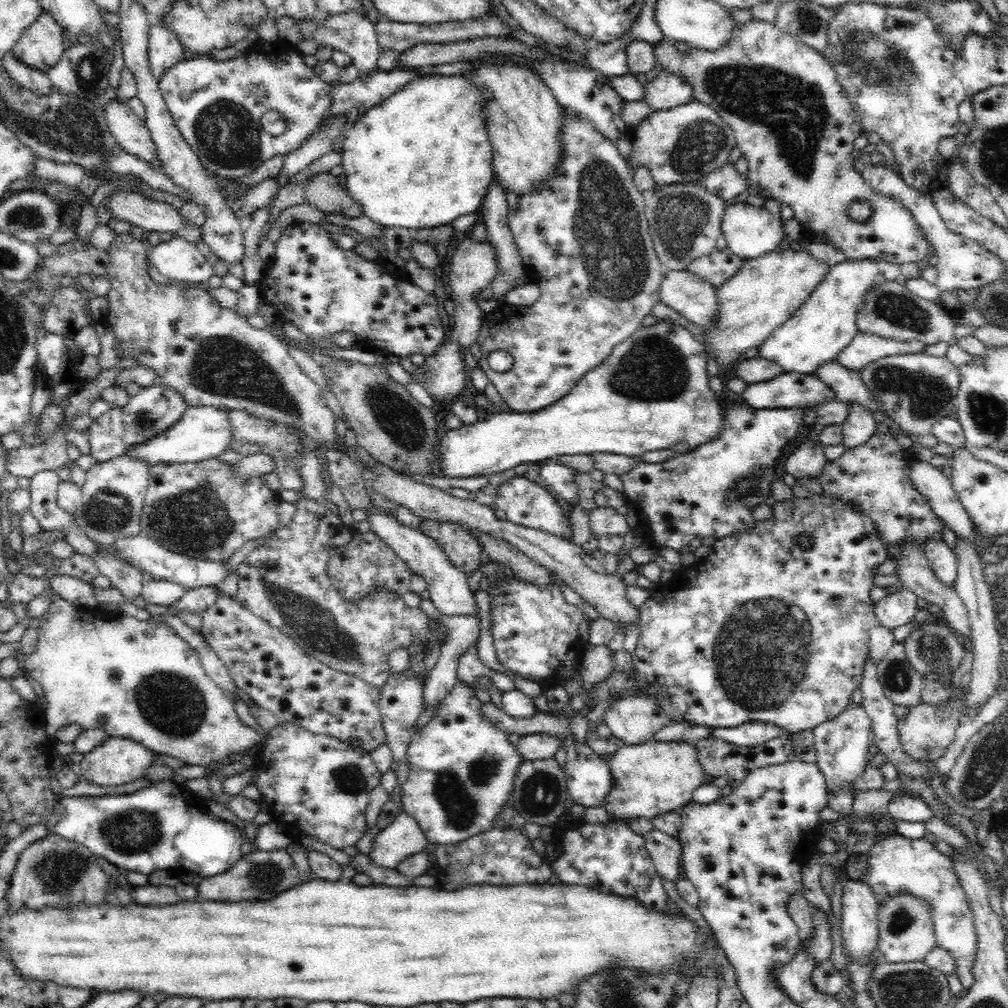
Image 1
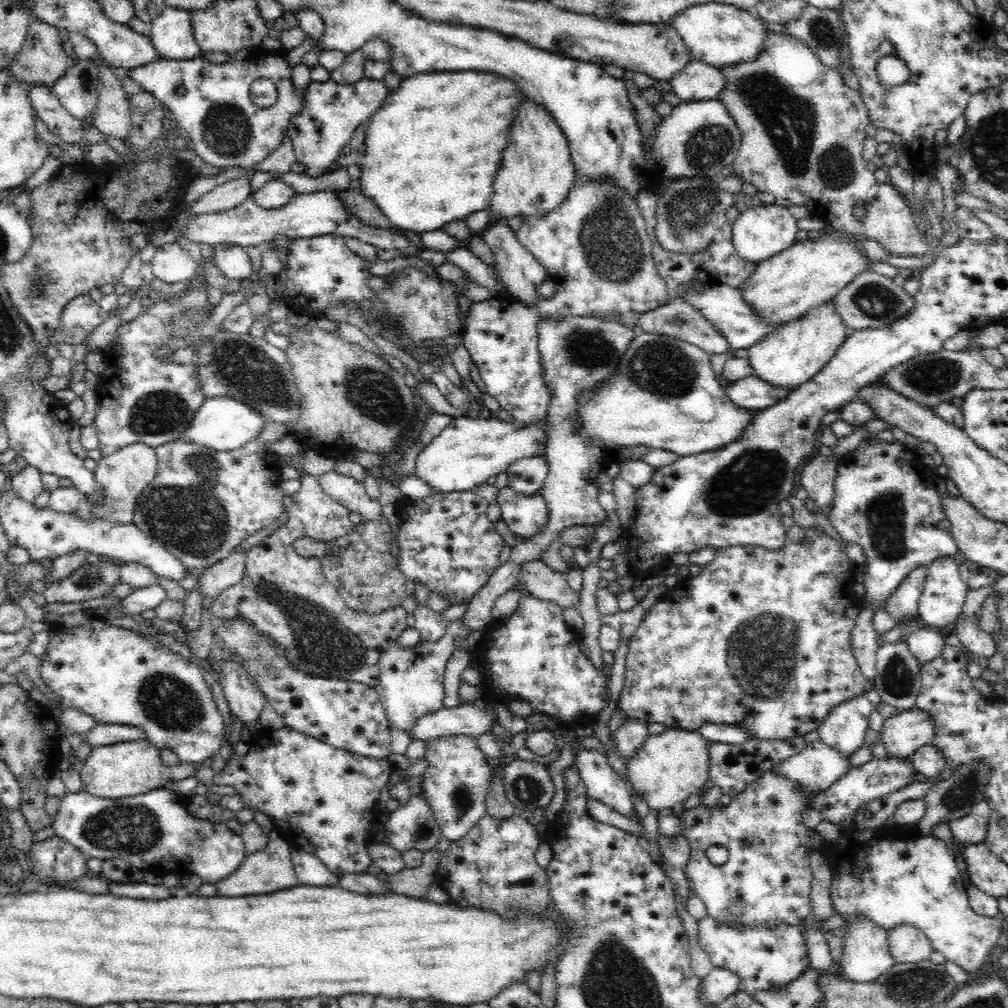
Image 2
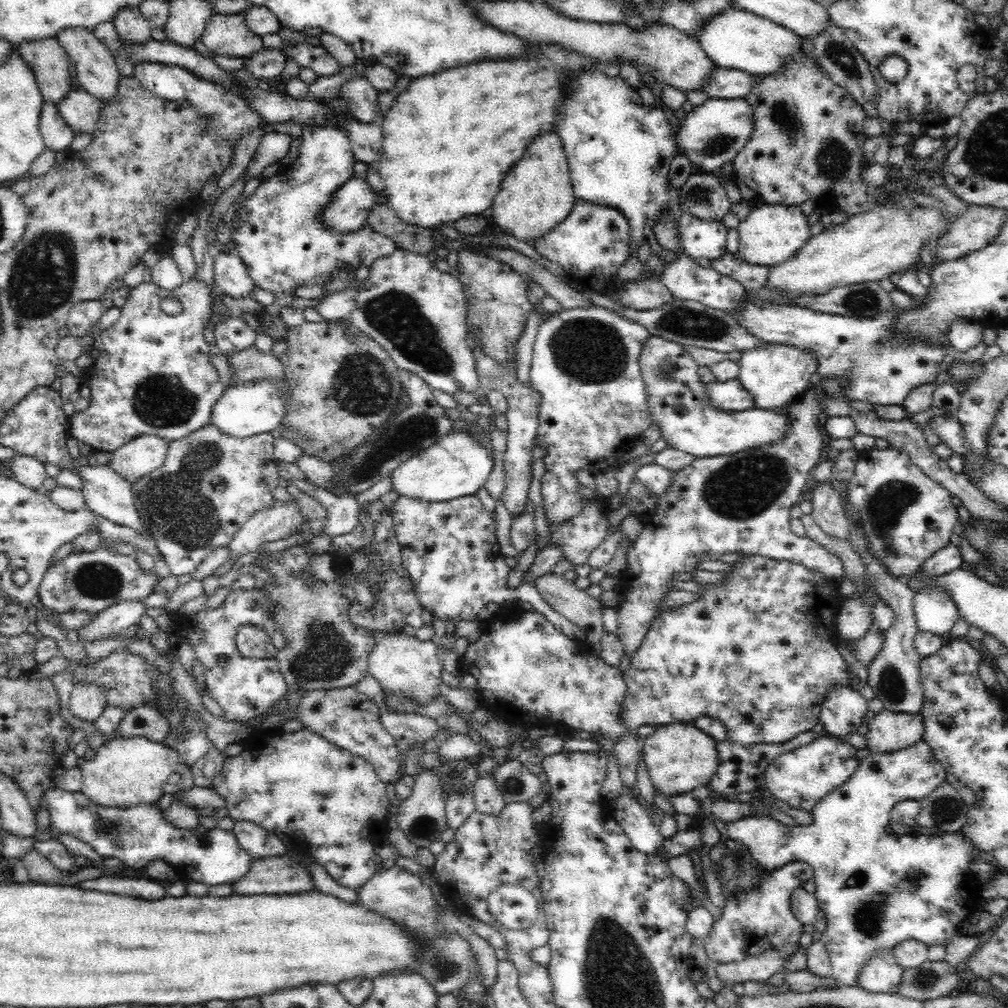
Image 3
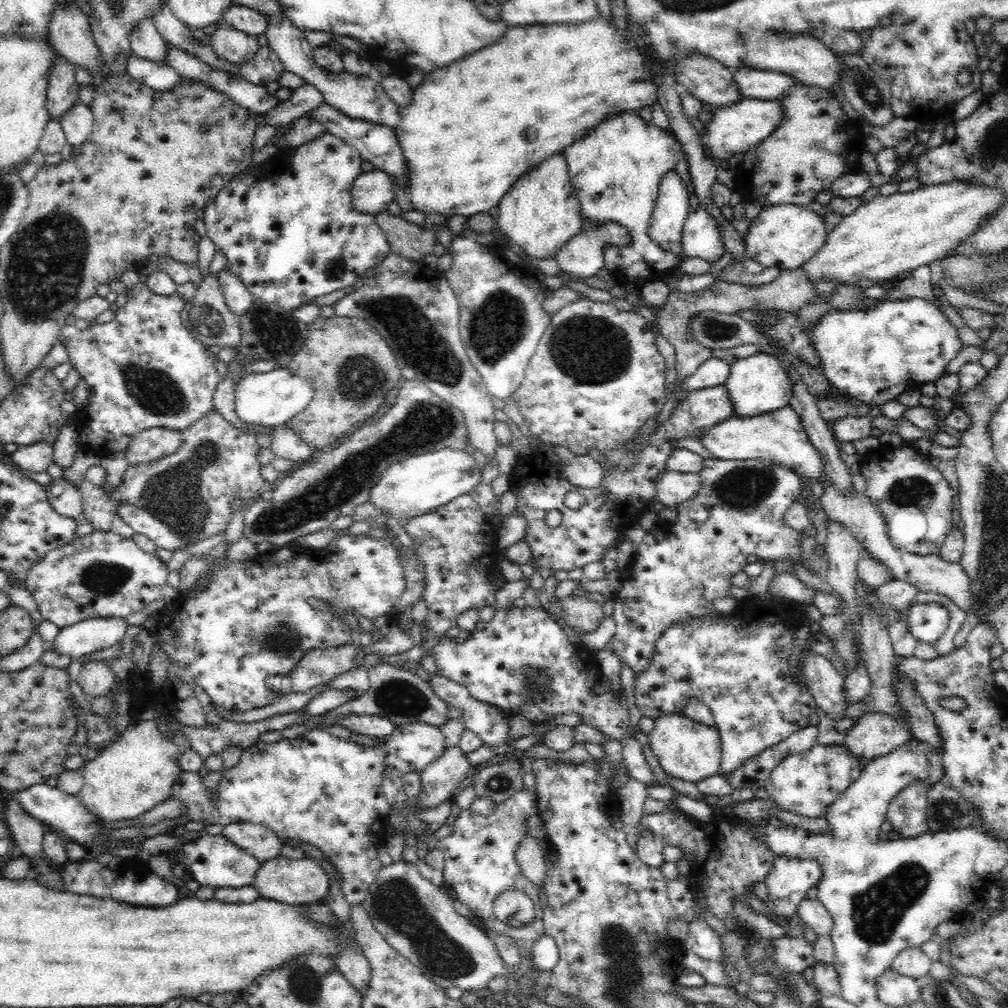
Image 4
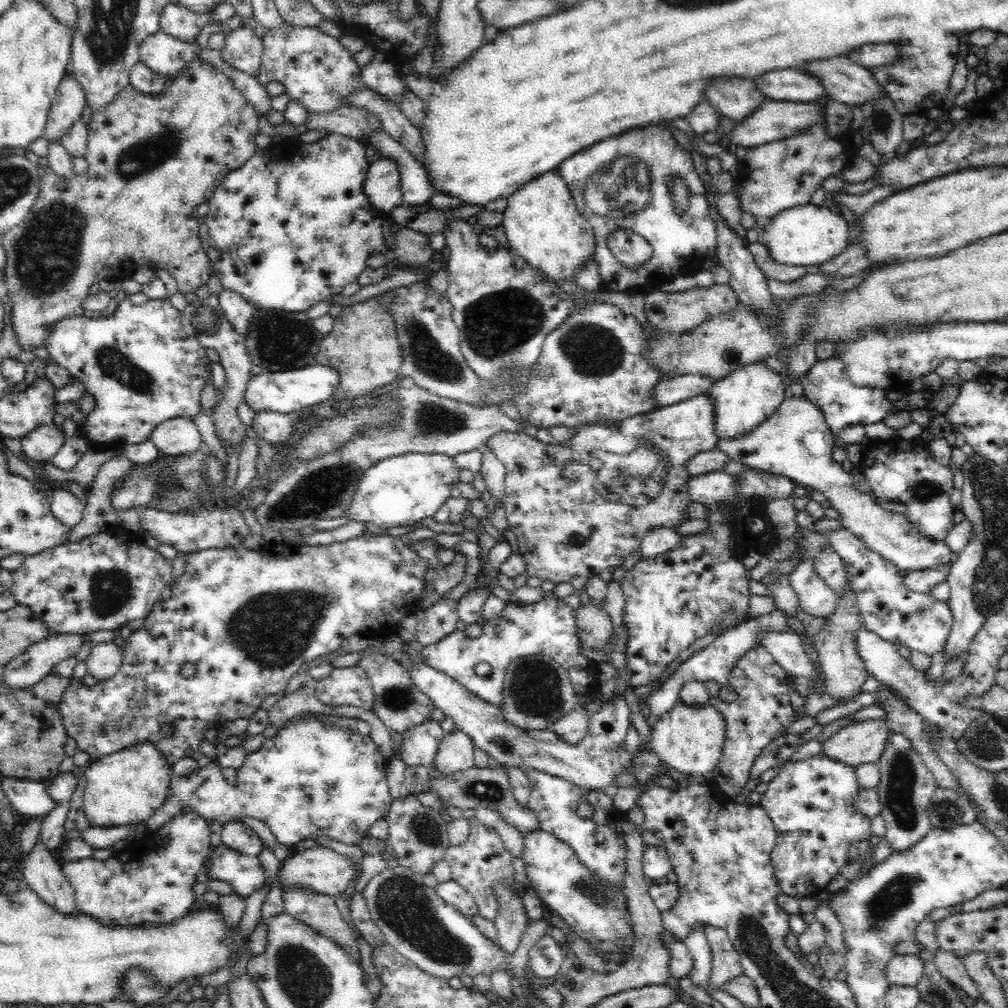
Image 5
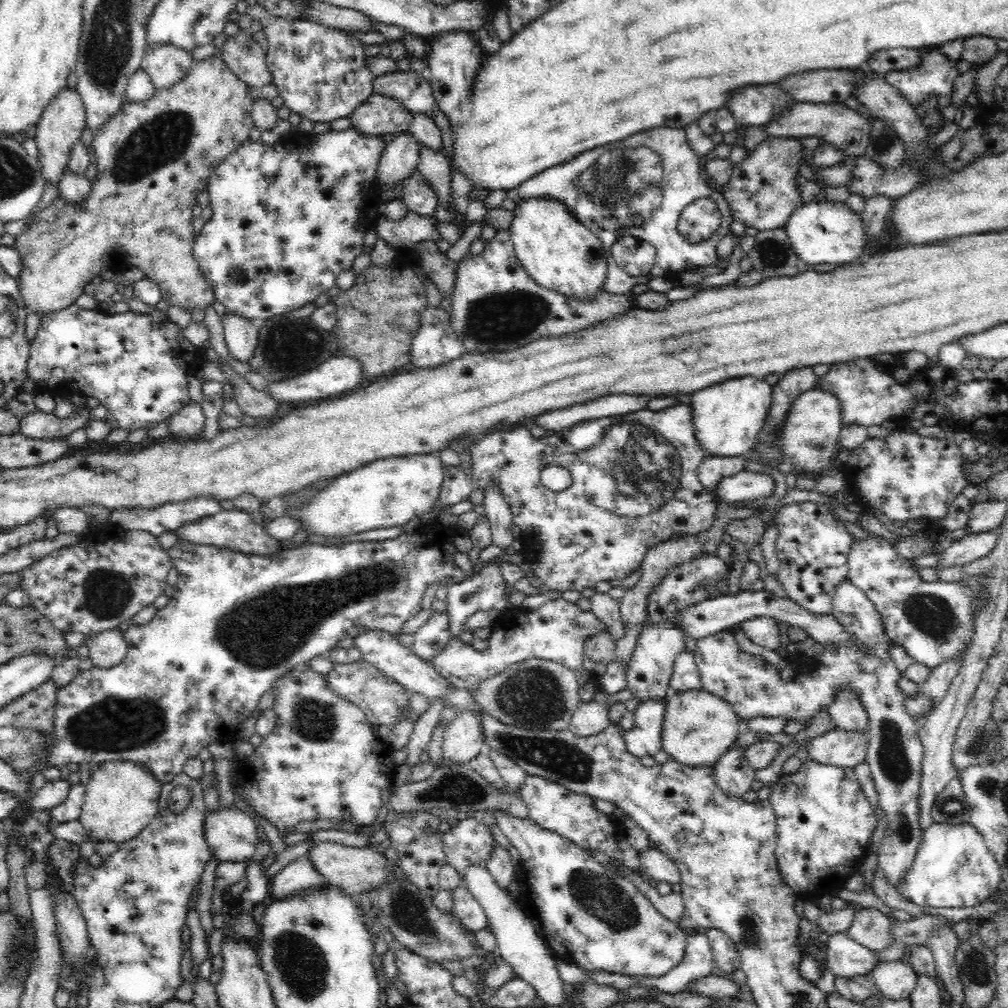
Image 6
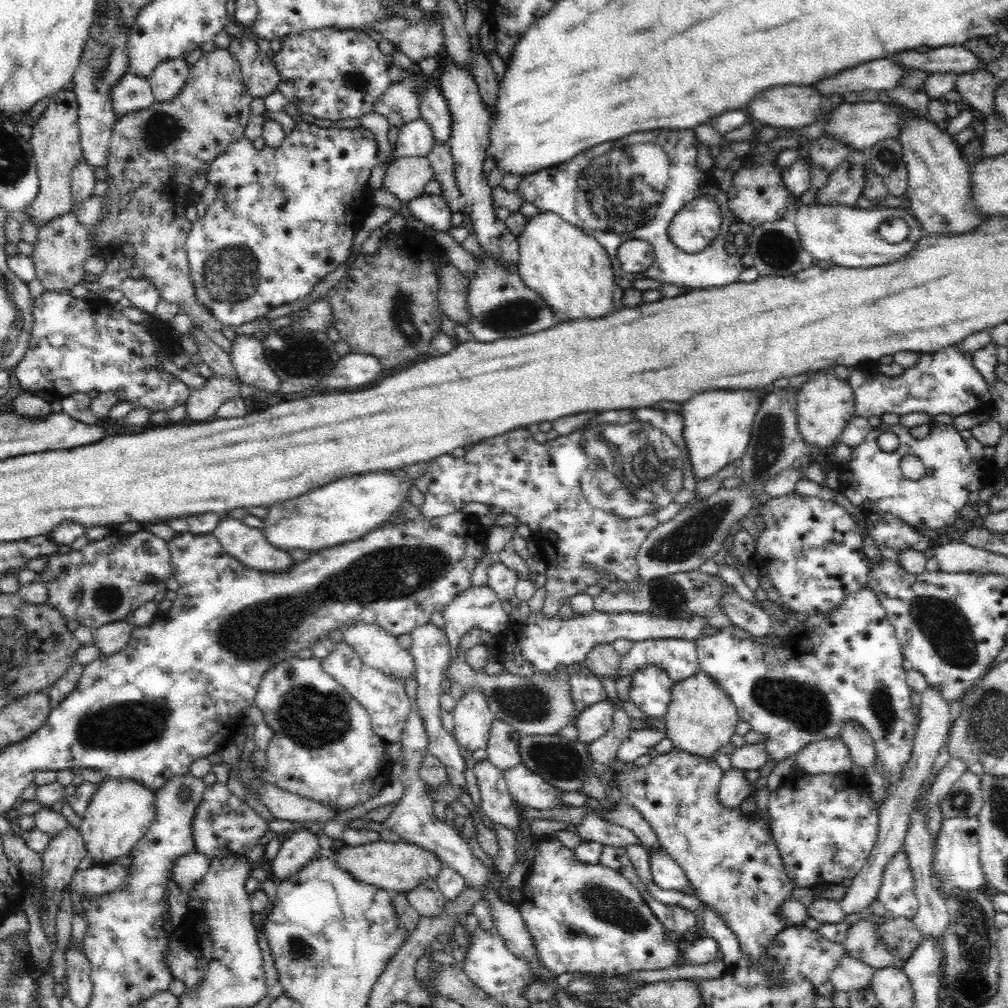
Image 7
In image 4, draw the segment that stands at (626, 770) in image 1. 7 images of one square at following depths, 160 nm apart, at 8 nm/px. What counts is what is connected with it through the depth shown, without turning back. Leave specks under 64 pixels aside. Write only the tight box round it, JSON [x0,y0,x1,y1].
[647,712,721,783]

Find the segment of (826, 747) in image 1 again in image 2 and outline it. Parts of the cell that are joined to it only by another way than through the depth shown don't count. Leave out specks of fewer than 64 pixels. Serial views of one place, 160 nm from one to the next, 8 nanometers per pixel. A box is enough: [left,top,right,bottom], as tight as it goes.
[817,694,875,762]

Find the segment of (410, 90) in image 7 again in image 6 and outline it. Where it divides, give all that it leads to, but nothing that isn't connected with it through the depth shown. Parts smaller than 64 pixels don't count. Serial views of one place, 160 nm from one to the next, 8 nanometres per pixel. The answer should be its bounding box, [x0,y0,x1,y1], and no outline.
[347,94,413,136]

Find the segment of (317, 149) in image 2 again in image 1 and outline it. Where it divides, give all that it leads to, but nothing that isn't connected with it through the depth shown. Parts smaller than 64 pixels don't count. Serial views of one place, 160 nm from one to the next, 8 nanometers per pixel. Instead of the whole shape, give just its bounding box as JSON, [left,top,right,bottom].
[329,68,428,116]

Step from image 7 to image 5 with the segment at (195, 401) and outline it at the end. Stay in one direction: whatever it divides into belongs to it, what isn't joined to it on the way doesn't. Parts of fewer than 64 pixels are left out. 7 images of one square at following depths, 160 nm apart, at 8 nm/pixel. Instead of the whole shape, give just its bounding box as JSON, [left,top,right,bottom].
[148,418,203,457]

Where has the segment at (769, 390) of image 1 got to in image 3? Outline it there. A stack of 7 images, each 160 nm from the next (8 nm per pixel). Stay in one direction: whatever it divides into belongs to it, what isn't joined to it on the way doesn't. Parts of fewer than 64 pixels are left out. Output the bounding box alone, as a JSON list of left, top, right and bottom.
[708,380,754,412]

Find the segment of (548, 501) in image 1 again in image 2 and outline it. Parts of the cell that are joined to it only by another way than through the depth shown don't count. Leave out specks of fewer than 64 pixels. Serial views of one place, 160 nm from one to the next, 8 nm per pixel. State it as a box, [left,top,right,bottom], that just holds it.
[495,485,549,540]

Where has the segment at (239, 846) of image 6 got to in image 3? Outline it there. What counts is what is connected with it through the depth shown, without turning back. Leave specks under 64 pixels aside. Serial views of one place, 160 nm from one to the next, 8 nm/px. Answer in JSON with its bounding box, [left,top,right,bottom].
[232,820,287,859]

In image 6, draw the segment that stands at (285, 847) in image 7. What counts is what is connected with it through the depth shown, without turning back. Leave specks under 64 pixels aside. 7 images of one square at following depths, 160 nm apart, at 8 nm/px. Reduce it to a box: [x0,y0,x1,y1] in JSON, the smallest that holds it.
[269,854,325,900]

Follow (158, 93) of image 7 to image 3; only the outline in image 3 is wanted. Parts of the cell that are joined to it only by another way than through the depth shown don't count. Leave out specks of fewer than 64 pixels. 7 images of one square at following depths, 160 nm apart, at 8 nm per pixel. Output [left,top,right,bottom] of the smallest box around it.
[112,6,151,45]

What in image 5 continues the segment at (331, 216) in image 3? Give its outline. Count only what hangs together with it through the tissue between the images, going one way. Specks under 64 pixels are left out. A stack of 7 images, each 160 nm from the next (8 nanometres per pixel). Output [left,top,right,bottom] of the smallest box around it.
[363,159,402,215]

